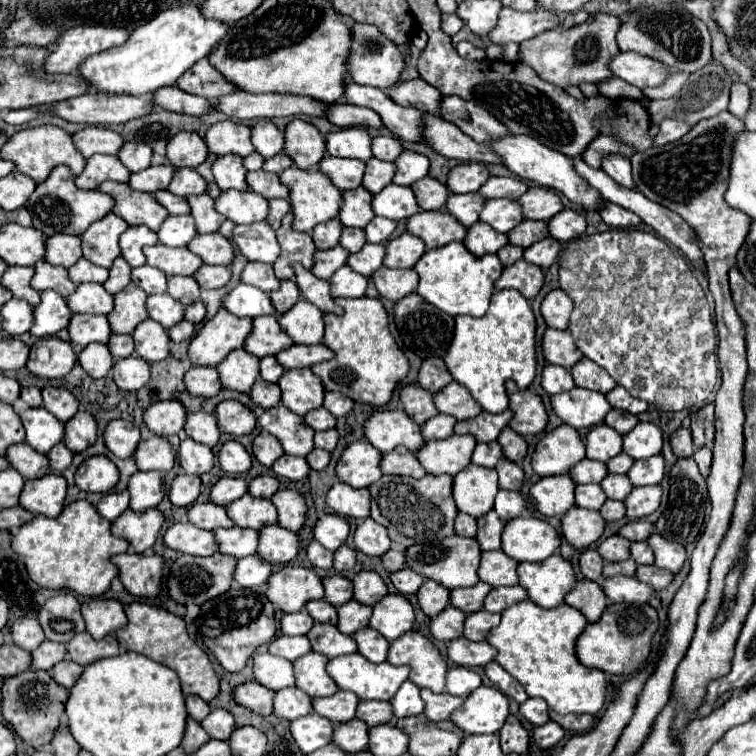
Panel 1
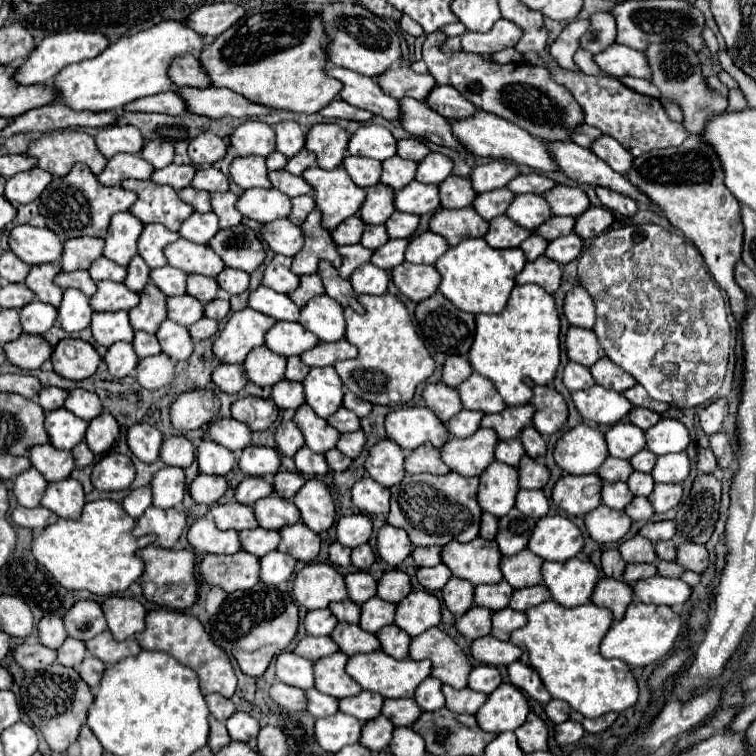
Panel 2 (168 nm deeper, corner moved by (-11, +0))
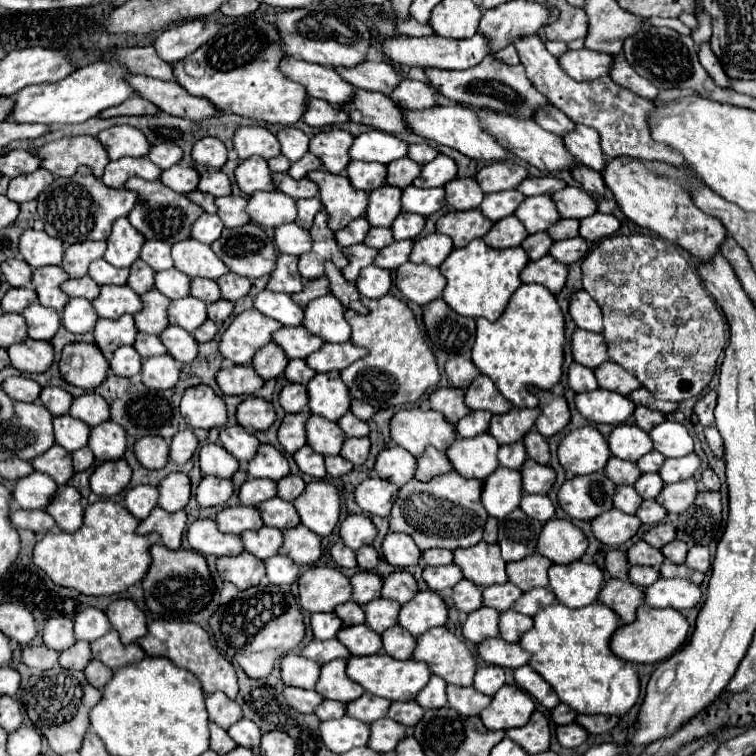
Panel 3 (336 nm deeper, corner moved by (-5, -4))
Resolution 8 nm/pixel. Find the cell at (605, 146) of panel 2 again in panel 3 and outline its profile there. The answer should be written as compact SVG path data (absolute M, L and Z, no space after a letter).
M581 123L575 125L573 131L569 131L569 135L561 137L565 141L565 147L569 153L573 153L573 157L577 161L581 161L583 165L601 171L605 165L605 155L601 151L599 145L599 137L597 131L593 131L591 127L585 127Z

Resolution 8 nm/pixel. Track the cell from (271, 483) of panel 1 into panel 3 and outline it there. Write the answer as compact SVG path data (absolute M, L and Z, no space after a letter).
M287 475L277 483L279 489L279 497L285 501L295 501L303 489L305 489L305 481L299 475Z

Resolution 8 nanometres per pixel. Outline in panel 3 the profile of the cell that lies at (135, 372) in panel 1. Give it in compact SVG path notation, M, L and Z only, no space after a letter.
M171 355L161 357L149 357L143 361L143 383L149 389L171 389L179 381L179 361L175 361Z

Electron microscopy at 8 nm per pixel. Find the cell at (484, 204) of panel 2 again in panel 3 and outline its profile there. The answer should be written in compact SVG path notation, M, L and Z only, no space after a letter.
M501 191L501 193L493 193L493 195L485 195L485 199L481 203L481 211L491 221L499 221L499 219L513 215L515 209L523 203L523 199L525 199L525 195L521 195L519 191Z

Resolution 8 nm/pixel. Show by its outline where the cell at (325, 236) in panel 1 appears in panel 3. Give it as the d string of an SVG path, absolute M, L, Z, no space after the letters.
M359 217L359 219L353 219L345 229L337 231L337 233L335 233L335 239L337 239L337 243L339 243L341 247L357 245L357 243L361 243L361 241L365 239L365 235L367 235L369 229L371 229L369 221L367 221L365 217Z

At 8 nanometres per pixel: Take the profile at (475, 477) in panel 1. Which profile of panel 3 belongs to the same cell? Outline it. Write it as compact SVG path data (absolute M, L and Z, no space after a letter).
M497 467L483 481L483 505L495 519L503 519L515 511L521 503L521 473L505 467Z

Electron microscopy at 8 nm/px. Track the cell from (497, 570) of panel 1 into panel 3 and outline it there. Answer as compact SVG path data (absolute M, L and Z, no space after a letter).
M533 553L521 561L507 563L507 575L509 575L509 581L515 583L521 591L531 591L535 587L549 585L549 579L547 579L549 567L551 567L551 561L547 557Z

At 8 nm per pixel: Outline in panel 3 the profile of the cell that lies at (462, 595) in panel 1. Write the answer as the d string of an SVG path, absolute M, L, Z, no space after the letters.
M503 583L503 585L489 585L483 589L483 603L487 607L497 609L499 613L507 611L513 607L513 603L523 595L519 587L513 583Z

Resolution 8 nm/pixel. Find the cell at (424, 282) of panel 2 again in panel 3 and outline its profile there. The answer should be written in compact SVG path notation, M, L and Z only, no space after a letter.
M411 261L397 269L395 281L399 291L417 305L427 305L435 301L445 289L445 277L437 267L415 265Z

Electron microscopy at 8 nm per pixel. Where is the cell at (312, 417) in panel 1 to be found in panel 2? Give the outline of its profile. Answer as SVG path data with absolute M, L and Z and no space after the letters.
M341 407L339 411L335 411L329 419L331 427L335 427L339 433L351 433L351 431L357 431L361 425L359 425L359 417L355 413L351 413L349 409Z

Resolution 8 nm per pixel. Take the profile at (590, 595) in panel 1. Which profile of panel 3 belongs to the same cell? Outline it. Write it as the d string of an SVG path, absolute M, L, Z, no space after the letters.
M609 579L599 593L599 601L611 607L623 619L623 623L633 623L637 607L643 603L643 589L627 579Z

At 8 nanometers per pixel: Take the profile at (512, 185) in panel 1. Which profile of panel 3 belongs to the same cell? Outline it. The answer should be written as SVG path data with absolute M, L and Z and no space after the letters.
M545 175L545 177L527 177L525 183L521 183L517 189L529 197L529 195L553 195L553 193L561 191L563 187L567 187L567 183L563 179Z

